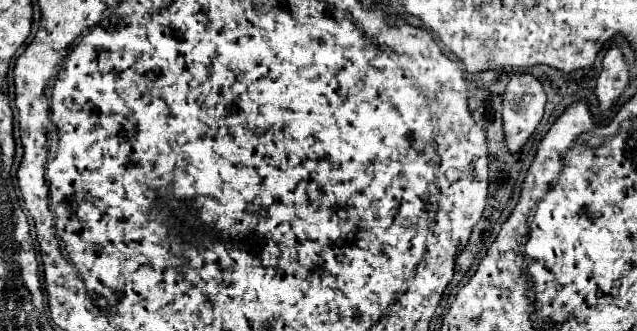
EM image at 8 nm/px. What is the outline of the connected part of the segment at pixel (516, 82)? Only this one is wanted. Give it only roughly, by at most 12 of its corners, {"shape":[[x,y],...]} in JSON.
{"shape":[[515,74],[503,94],[505,144],[517,154],[543,118],[545,90]]}

